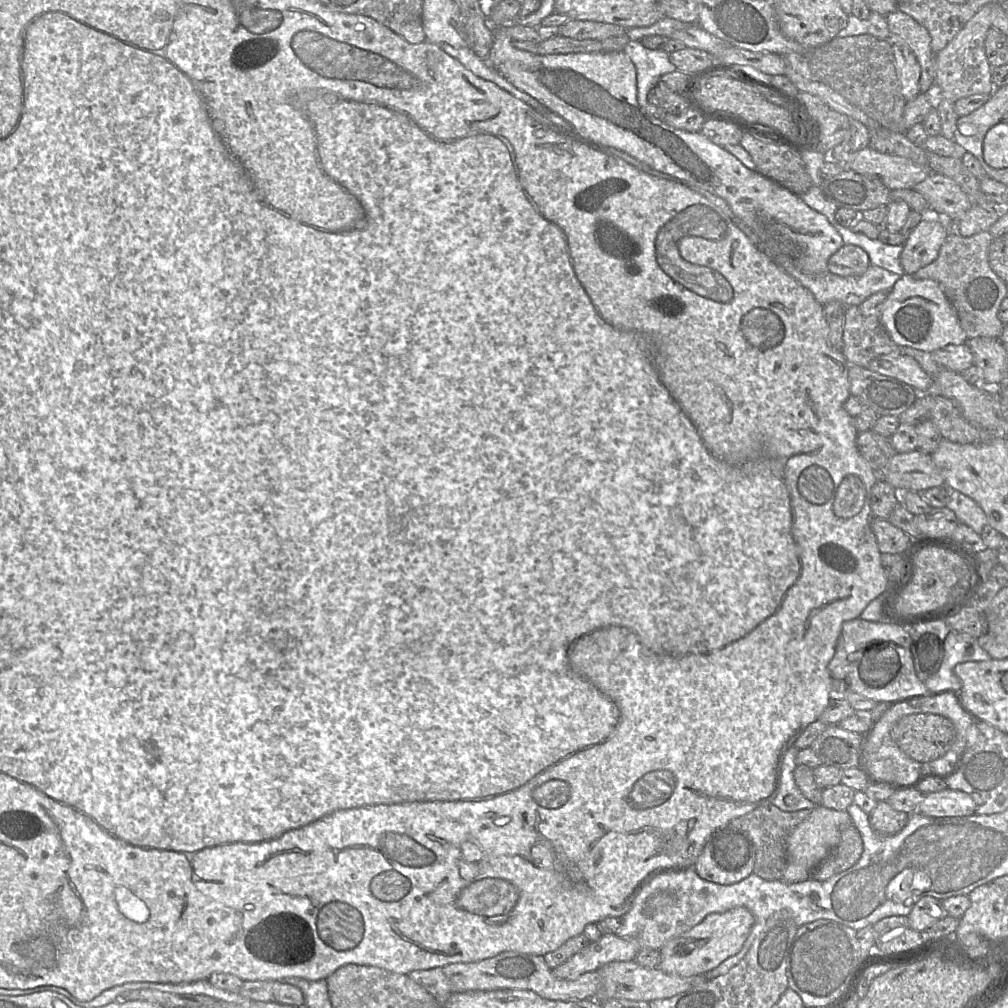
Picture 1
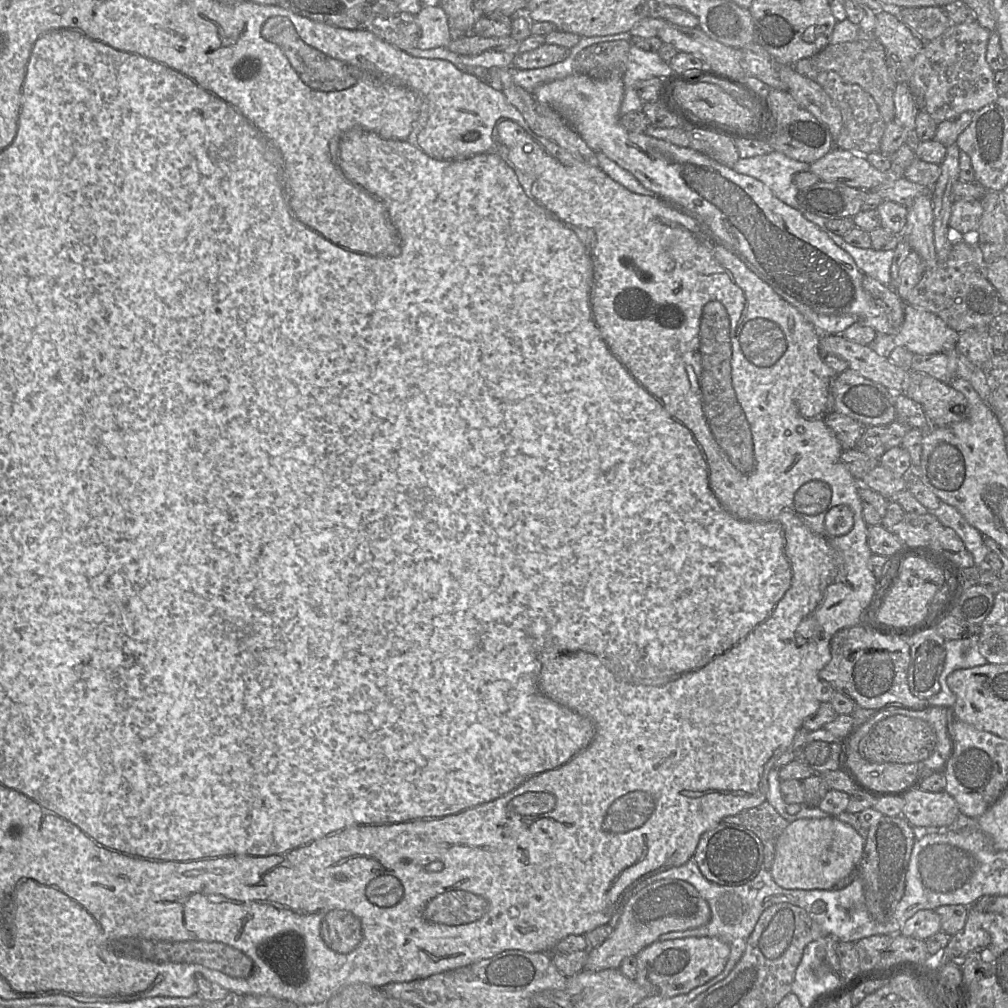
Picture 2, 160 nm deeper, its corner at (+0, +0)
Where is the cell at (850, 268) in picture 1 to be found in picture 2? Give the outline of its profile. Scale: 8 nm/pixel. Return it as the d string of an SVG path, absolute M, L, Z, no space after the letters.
M863 275L862 285L875 304L884 311L895 335L904 322L905 301L900 299L895 289L870 276Z

